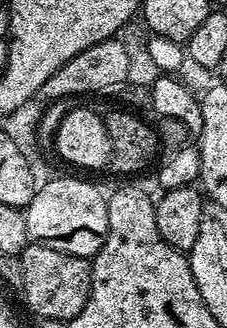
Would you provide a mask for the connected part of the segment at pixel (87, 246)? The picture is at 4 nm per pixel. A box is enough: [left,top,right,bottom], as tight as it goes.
[22,180,108,258]

